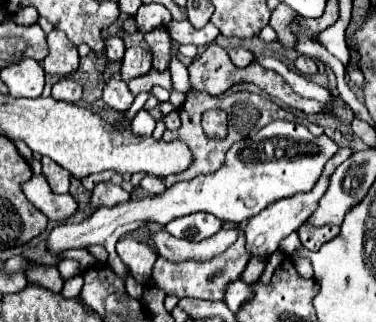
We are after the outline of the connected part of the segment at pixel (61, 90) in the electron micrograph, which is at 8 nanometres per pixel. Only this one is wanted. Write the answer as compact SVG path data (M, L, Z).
M60 80L52 86L52 98L64 102L78 102L82 96L82 88L74 80Z

